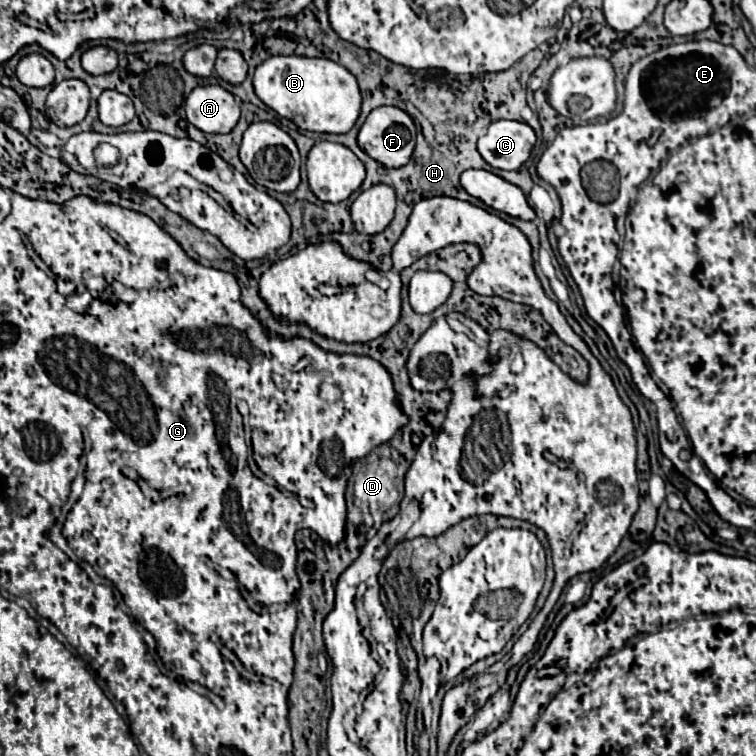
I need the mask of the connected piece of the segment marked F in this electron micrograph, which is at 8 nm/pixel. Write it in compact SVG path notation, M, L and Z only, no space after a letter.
M385 105L377 107L369 113L365 123L359 129L359 147L371 155L375 161L379 161L385 167L403 167L409 163L413 149L415 149L415 123L413 119L399 107Z

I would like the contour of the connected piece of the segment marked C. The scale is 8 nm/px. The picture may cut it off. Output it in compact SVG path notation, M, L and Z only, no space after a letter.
M499 119L489 125L483 137L479 137L477 147L491 167L513 171L529 159L535 141L535 131L527 123Z

